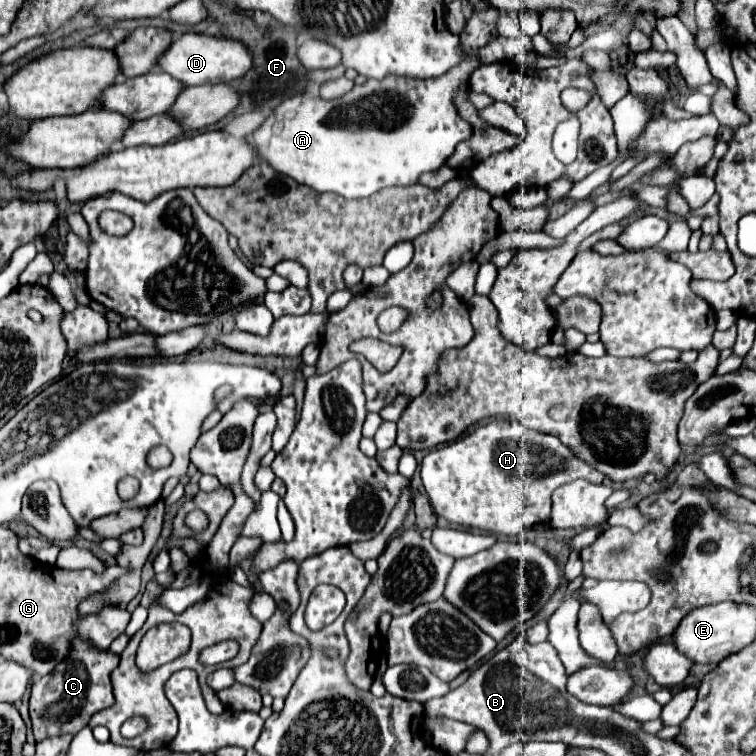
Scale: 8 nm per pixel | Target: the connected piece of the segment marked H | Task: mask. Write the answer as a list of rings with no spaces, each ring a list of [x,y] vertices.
[[[496,418],[484,426],[478,426],[474,432],[460,438],[458,442],[432,448],[422,460],[420,478],[430,496],[434,512],[446,518],[448,522],[460,524],[464,528],[478,528],[484,532],[518,536],[524,528],[542,524],[550,518],[552,492],[558,486],[574,482],[578,478],[600,484],[604,480],[604,474],[592,468],[590,464],[578,460],[556,436],[532,432],[514,418]]]

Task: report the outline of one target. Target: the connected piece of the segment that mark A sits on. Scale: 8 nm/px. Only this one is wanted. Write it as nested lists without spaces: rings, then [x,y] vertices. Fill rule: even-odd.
[[[475,58],[461,62],[458,66],[452,68],[446,74],[438,78],[430,78],[424,80],[414,80],[414,78],[406,78],[406,76],[386,76],[384,80],[366,80],[364,84],[356,84],[348,94],[334,98],[334,100],[324,100],[324,98],[314,98],[310,94],[302,94],[302,96],[292,96],[288,100],[284,100],[278,108],[276,114],[270,116],[256,132],[254,132],[254,146],[258,148],[260,156],[274,166],[274,170],[288,174],[290,178],[294,178],[300,184],[306,184],[310,188],[314,188],[316,192],[336,192],[340,196],[344,196],[346,200],[358,200],[358,198],[370,198],[370,194],[376,194],[378,190],[384,188],[394,188],[394,186],[414,186],[418,184],[420,174],[424,172],[436,172],[440,170],[446,160],[454,154],[456,144],[460,144],[462,140],[472,136],[472,128],[468,122],[464,122],[452,102],[452,96],[455,96],[458,86],[464,82],[468,82],[472,72],[480,66],[480,62]]]

